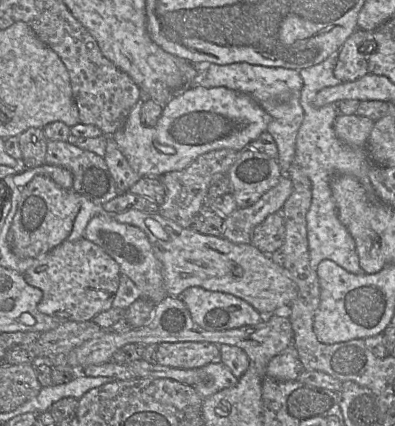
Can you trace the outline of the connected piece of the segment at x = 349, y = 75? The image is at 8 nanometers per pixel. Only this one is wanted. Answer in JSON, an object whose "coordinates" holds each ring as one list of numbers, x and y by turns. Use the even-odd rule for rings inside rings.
{"coordinates":[[357,28,344,42,338,52,338,59,334,67,334,76,341,82,357,80,368,73,368,54,374,46,368,47,368,42,373,41,372,30],[367,42,367,53,360,51,363,43]]}

